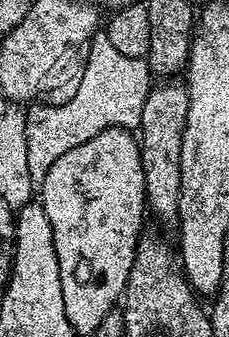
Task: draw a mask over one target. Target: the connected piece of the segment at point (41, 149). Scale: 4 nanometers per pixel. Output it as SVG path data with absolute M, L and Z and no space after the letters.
M98 30L91 38L75 84L77 86L73 94L65 102L59 104L35 102L26 107L25 144L27 144L29 174L35 188L42 185L54 161L63 156L65 152L69 152L70 149L77 147L79 144L85 144L86 140L91 140L93 136L99 135L110 127L138 129L145 100L148 98L148 92L153 85L153 75L147 66L146 59L122 55L110 43L107 32Z

